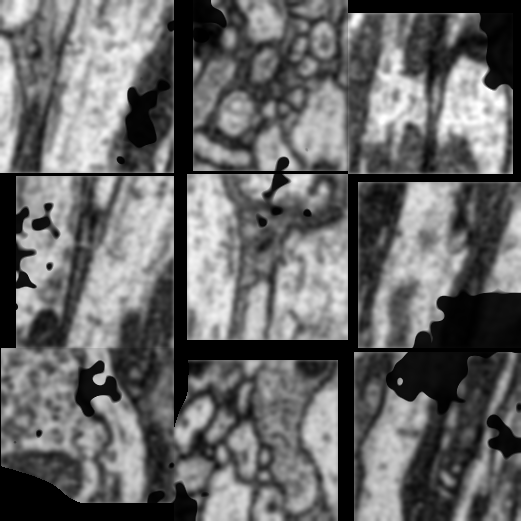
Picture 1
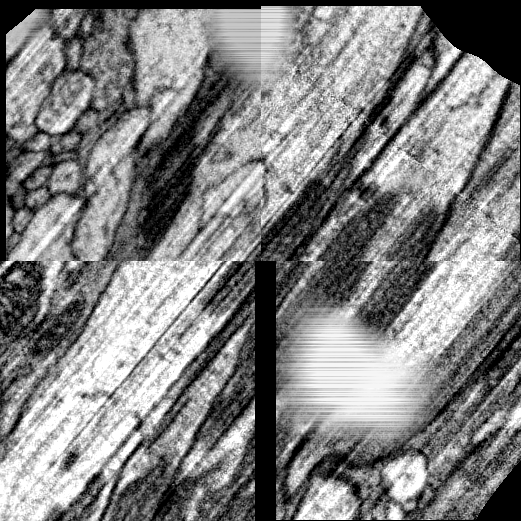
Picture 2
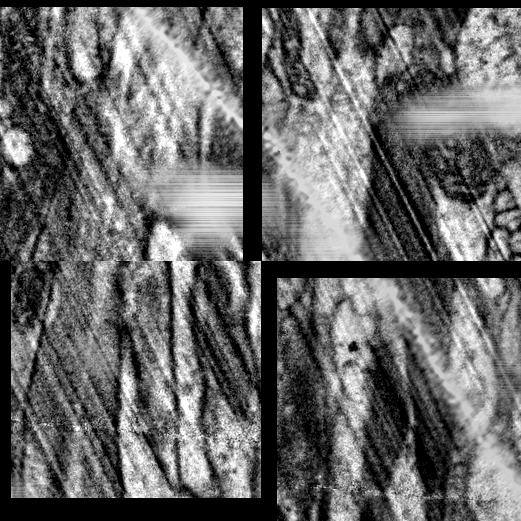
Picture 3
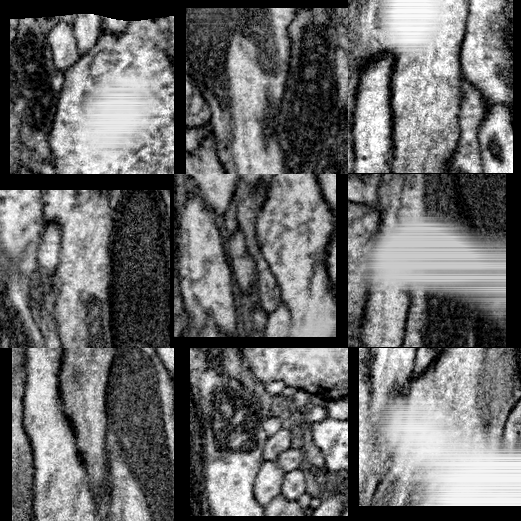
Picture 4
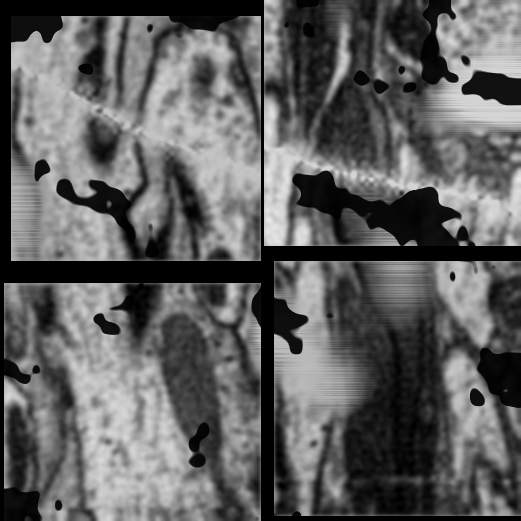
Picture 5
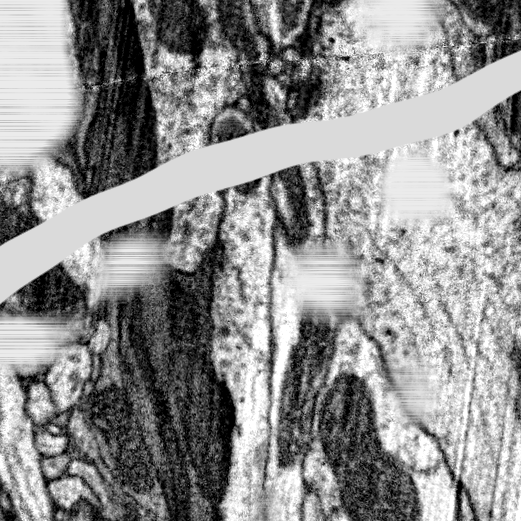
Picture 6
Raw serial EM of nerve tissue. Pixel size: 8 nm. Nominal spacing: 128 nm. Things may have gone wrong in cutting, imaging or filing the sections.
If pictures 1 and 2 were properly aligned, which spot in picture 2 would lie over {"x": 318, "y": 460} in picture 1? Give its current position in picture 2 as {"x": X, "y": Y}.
{"x": 127, "y": 78}

